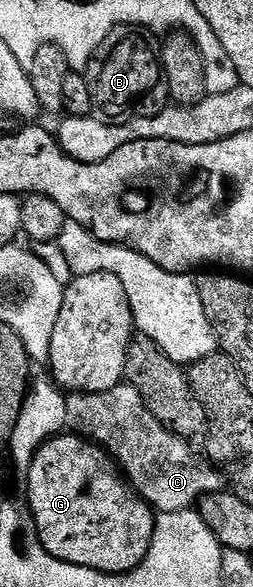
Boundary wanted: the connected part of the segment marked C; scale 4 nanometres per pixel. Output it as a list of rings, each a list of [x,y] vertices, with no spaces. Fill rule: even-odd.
[[[129,383],[103,392],[70,392],[66,406],[67,429],[106,449],[128,484],[158,514],[192,508],[207,495],[224,488],[225,479],[218,468],[206,458],[197,458],[184,438],[165,428]]]

